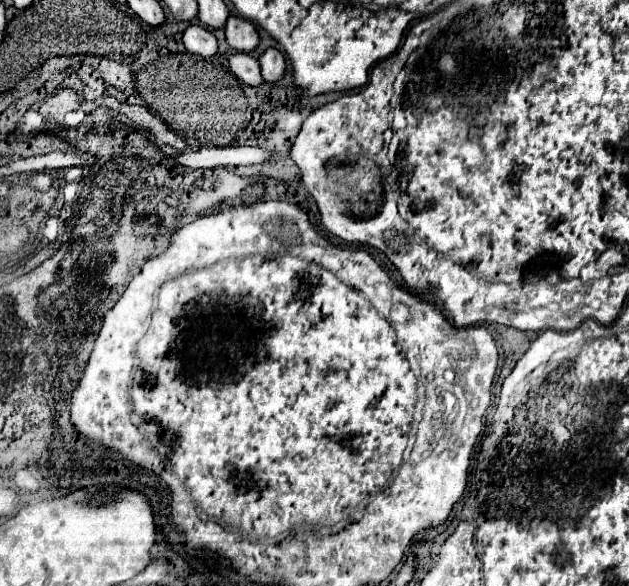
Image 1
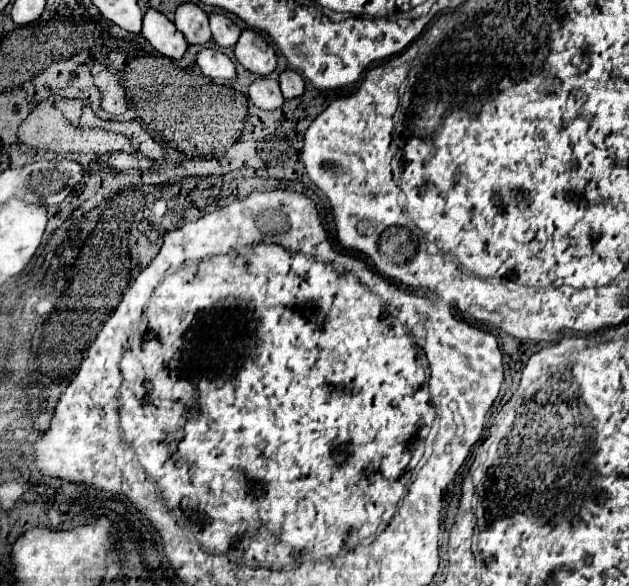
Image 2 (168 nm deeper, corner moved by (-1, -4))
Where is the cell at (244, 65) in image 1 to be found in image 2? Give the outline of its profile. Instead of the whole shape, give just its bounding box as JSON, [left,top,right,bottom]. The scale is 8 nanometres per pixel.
[249,77,283,111]

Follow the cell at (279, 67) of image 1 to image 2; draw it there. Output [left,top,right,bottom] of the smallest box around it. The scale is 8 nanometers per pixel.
[279,69,305,99]

